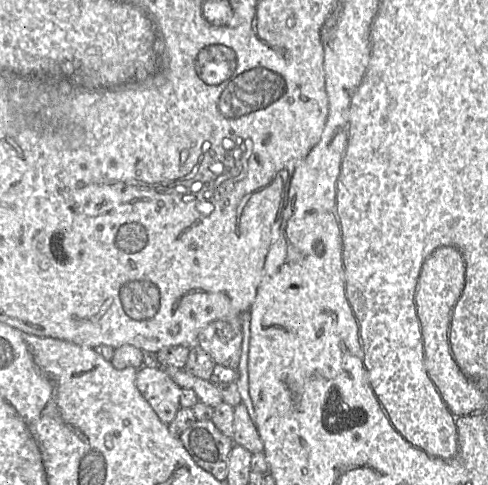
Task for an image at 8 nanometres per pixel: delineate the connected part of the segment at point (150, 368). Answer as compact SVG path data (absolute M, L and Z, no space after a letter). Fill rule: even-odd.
M154 363L138 369L136 387L166 425L175 418L180 408L180 388L166 372Z

